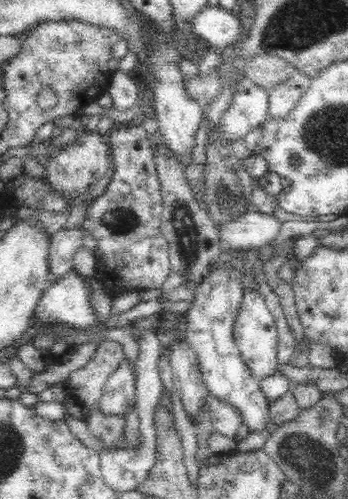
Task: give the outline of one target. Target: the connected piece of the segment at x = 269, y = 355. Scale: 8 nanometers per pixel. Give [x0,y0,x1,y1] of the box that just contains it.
[233,287,278,380]

